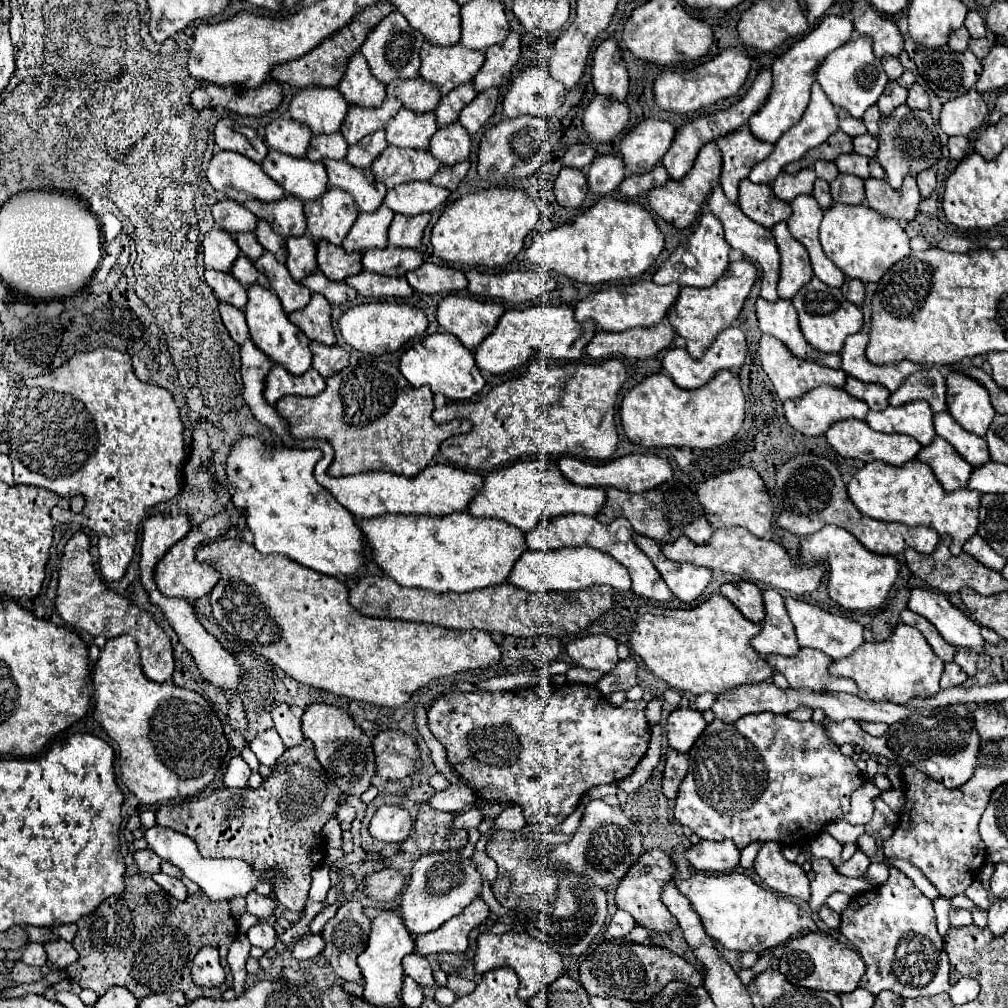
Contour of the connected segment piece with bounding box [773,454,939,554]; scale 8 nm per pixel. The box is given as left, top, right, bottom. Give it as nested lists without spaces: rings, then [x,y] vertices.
[[[801,454],[781,464],[775,474],[773,496],[777,502],[777,508],[775,508],[777,524],[801,538],[821,530],[827,524],[835,524],[851,532],[867,550],[877,554],[899,554],[905,548],[913,548],[921,554],[931,554],[939,544],[939,534],[933,528],[891,524],[891,522],[881,522],[881,520],[863,516],[851,502],[847,494],[847,486],[841,478],[841,472],[835,468],[833,462],[829,462],[823,456]]]

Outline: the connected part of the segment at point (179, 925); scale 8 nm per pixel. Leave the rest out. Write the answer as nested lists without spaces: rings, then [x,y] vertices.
[[[143,874],[127,878],[125,884],[123,894],[107,898],[95,912],[77,922],[79,930],[73,948],[79,952],[79,960],[65,968],[67,978],[77,982],[81,988],[93,990],[97,996],[103,996],[111,986],[123,986],[137,998],[173,990],[181,990],[187,1000],[199,996],[221,998],[221,988],[197,986],[191,980],[191,962],[199,948],[217,948],[221,966],[227,970],[225,988],[233,986],[227,952],[237,936],[237,926],[229,902],[215,902],[203,892],[189,894],[187,900],[179,902]]]

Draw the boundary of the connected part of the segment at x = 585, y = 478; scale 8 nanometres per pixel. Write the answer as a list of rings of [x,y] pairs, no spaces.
[[[627,454],[609,462],[601,462],[601,464],[593,464],[593,462],[585,462],[573,456],[563,456],[559,458],[559,470],[565,474],[565,478],[569,478],[571,482],[579,484],[579,486],[599,486],[599,488],[617,488],[623,492],[631,492],[631,494],[639,494],[639,492],[647,492],[653,490],[655,486],[667,482],[673,476],[673,470],[669,466],[669,462],[665,458],[659,458],[655,454]]]

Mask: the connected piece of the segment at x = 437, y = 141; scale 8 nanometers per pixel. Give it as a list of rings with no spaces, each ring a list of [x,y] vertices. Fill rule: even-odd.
[[[459,122],[455,126],[443,126],[431,138],[431,154],[445,166],[453,166],[455,162],[463,162],[469,158],[471,138]]]

